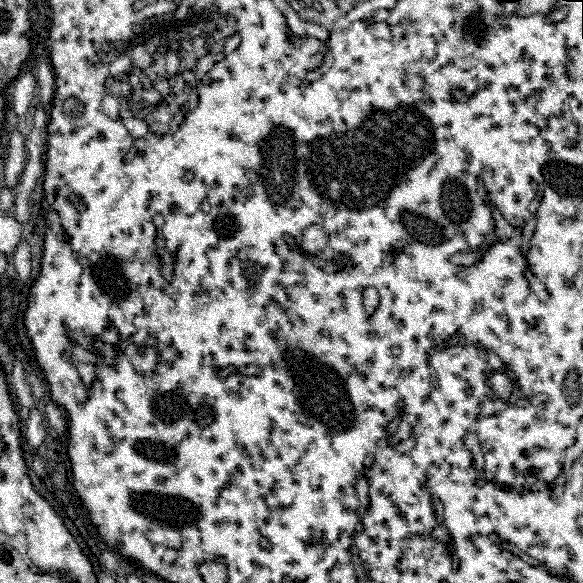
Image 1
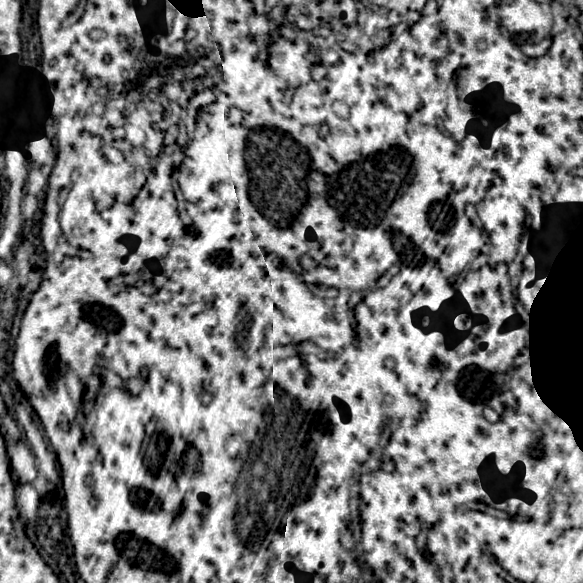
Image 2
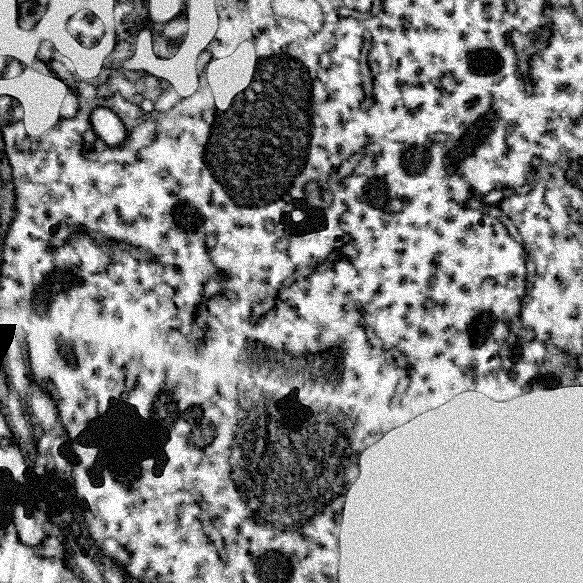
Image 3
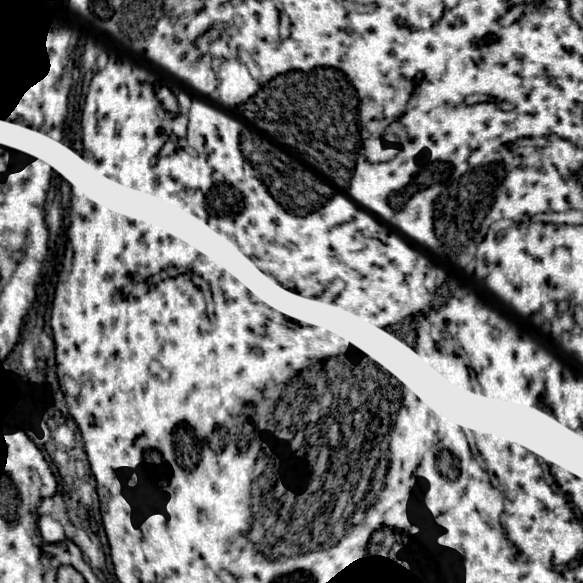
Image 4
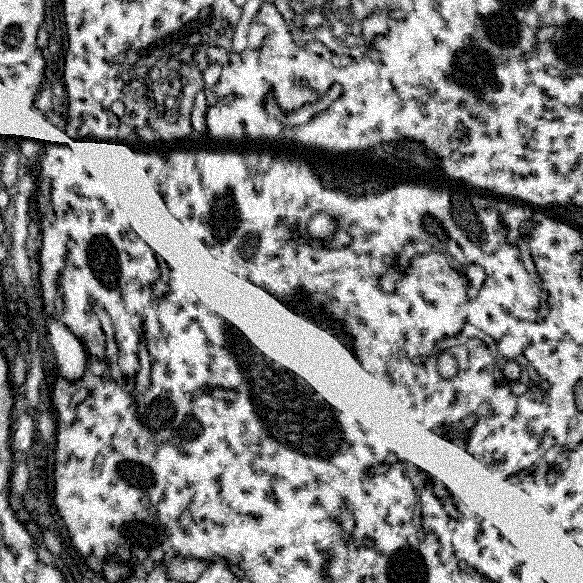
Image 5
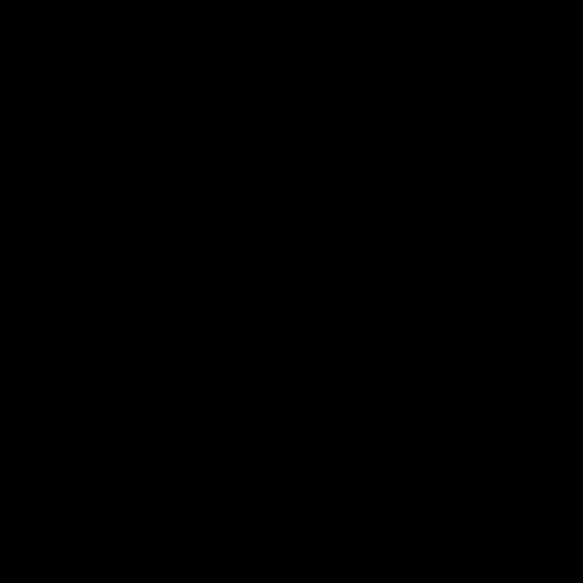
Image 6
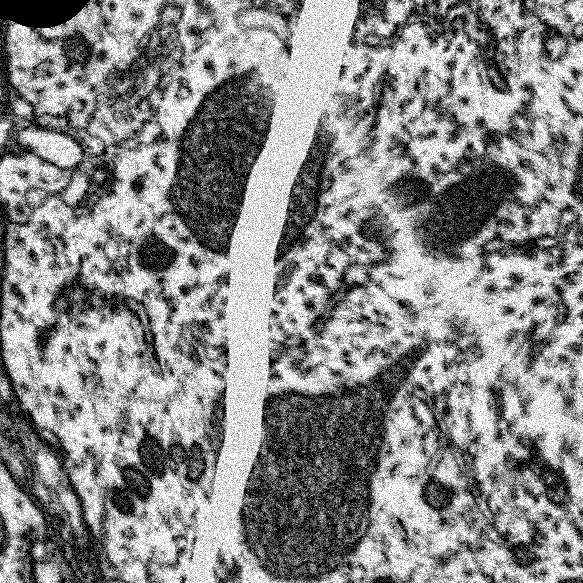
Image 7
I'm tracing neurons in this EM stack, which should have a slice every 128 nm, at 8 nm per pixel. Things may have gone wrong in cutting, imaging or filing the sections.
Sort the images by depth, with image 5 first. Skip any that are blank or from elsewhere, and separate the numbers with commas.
5, 1, 2, 3, 7, 4

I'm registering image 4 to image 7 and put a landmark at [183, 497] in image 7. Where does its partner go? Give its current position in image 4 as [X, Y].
[213, 497]

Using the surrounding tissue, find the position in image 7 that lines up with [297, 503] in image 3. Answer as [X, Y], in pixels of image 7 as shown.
[313, 551]

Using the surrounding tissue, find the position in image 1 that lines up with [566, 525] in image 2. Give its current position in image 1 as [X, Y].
[579, 499]

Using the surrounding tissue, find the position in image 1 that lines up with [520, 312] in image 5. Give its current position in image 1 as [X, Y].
[514, 317]

